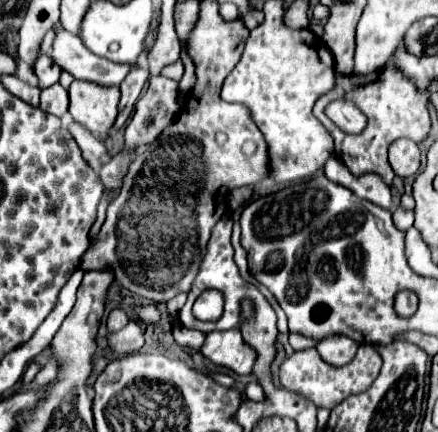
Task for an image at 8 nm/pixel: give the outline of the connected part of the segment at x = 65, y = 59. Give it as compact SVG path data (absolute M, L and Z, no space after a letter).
M59 23L53 29L57 31L57 37L53 41L51 57L63 71L69 71L75 79L111 87L111 85L119 85L129 73L127 65L105 61L89 53L85 43L77 35L65 31Z

